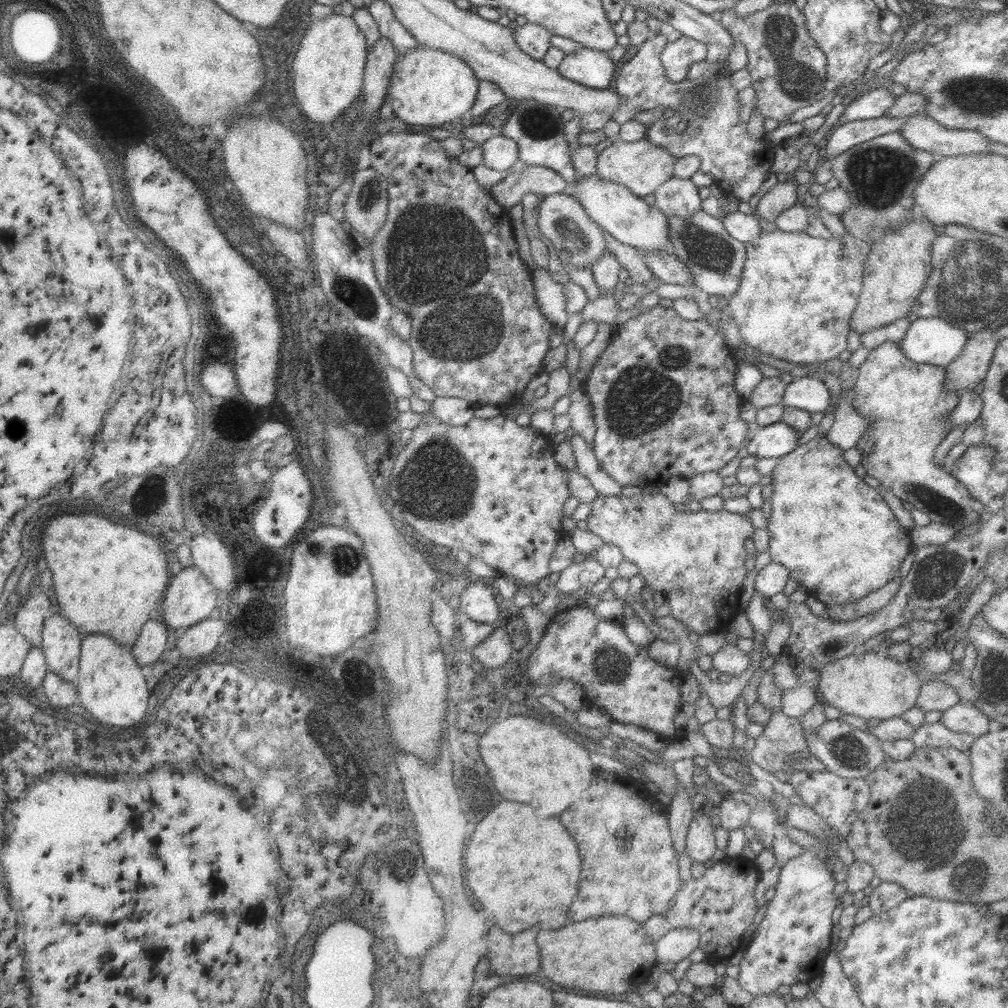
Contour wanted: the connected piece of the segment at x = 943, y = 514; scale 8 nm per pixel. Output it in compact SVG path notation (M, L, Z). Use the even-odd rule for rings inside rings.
M884 342L878 348L872 349L857 371L857 378L853 383L856 398L852 400L852 406L859 414L865 418L872 418L874 422L860 438L856 448L862 454L861 465L866 469L868 476L876 478L881 487L892 492L900 501L908 502L914 509L928 514L931 522L952 526L960 535L968 526L980 524L985 515L978 514L972 508L973 502L967 488L962 486L949 470L944 470L934 462L937 446L953 430L950 424L943 421L959 402L959 394L943 392L944 378L944 369L908 360L900 351L898 343Z

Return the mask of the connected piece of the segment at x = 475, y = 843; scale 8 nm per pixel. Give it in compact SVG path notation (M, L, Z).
M500 802L494 806L486 818L476 826L464 852L466 884L472 896L488 910L494 918L492 922L508 934L518 934L534 924L542 924L544 918L548 928L562 928L568 924L568 908L578 892L580 880L580 854L576 842L566 834L566 828L558 818L536 818L534 810L518 802Z

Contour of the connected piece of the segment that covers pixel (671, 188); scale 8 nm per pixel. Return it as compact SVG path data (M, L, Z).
M670 177L662 183L654 194L654 207L667 217L686 218L701 208L702 199L698 195L698 186L690 179Z

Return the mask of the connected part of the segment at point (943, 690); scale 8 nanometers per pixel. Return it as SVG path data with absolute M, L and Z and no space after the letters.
M928 680L920 687L916 706L926 712L944 712L959 703L957 692L946 683Z

